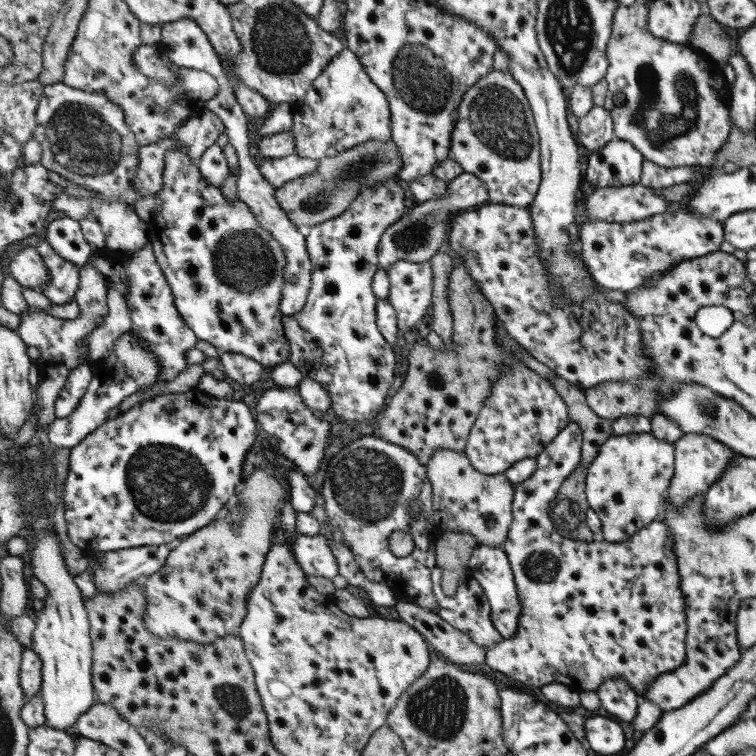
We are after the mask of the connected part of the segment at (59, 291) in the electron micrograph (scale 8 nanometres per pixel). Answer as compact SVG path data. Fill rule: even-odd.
M46 240L37 242L37 252L47 263L49 268L49 283L41 288L54 304L67 304L79 291L80 266L63 258Z

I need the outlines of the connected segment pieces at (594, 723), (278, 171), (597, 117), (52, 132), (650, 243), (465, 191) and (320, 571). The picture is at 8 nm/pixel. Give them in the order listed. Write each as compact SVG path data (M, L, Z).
M594 713L588 714L585 730L589 746L595 753L614 755L625 748L625 732L612 716L604 718Z
M297 153L285 158L263 158L257 161L263 176L276 190L289 181L317 172L320 167L319 161L303 158Z
M595 106L579 120L578 139L588 150L599 150L617 138L613 117L604 106Z
M63 82L44 86L44 93L36 112L38 122L34 138L41 143L44 153L41 164L62 174L68 181L98 192L111 202L123 202L136 207L141 202L136 188L136 172L140 170L140 148L136 133L128 127L124 109L110 101L105 93L91 93L73 88Z
M685 211L661 214L633 223L609 223L585 218L580 226L582 260L593 279L611 290L630 293L653 276L660 276L679 262L700 259L715 252L723 242L723 223L711 217L697 217Z
M461 173L457 178L449 181L449 190L445 197L439 200L418 202L403 219L399 219L382 237L378 256L380 267L389 270L393 264L401 260L416 263L431 262L433 256L446 248L449 234L452 231L453 216L471 212L490 202L489 189L484 185L480 176L471 173Z
M295 534L294 548L296 560L309 576L323 576L332 579L340 574L340 563L332 551L330 540L323 535L307 536Z

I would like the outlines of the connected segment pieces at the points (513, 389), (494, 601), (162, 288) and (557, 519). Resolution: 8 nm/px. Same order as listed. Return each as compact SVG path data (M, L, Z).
M507 352L512 364L504 368L502 377L493 385L464 450L472 464L485 475L507 473L520 460L539 456L572 423L568 404L555 384Z
M479 545L471 555L469 572L480 581L492 605L492 619L504 639L513 638L518 631L522 604L511 561L502 546Z
M151 242L135 251L110 250L102 253L103 255L96 251L95 257L90 261L105 276L109 285L127 284L129 286L128 303L134 324L131 331L135 333L135 340L139 340L143 346L153 351L162 362L160 378L155 384L146 386L140 391L151 398L161 395L160 392L168 382L175 380L180 372L188 370L188 350L195 348L195 344L200 339L190 328L184 316L181 316L180 309L176 305L176 297L158 264Z
M582 464L573 475L564 482L556 498L556 507L551 510L551 517L556 528L573 540L593 542L594 532L588 525L590 502L586 495L587 466Z

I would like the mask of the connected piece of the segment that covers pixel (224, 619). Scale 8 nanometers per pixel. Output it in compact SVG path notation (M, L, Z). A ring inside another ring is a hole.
M257 468L245 484L246 487L238 495L238 506L227 512L227 515L223 513L212 524L183 538L171 551L164 568L144 579L144 591L148 600L148 611L144 619L147 628L158 637L211 643L227 635L239 634L248 615L249 597L260 583L264 564L272 547L274 520L281 513L281 502L285 498L283 482L277 476L269 474L267 468Z

